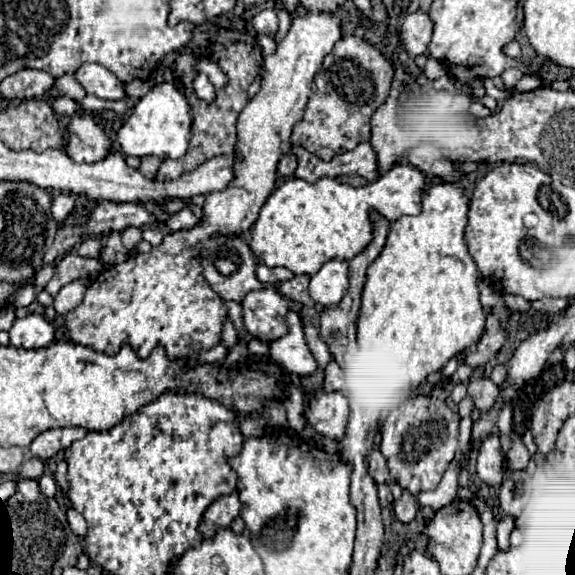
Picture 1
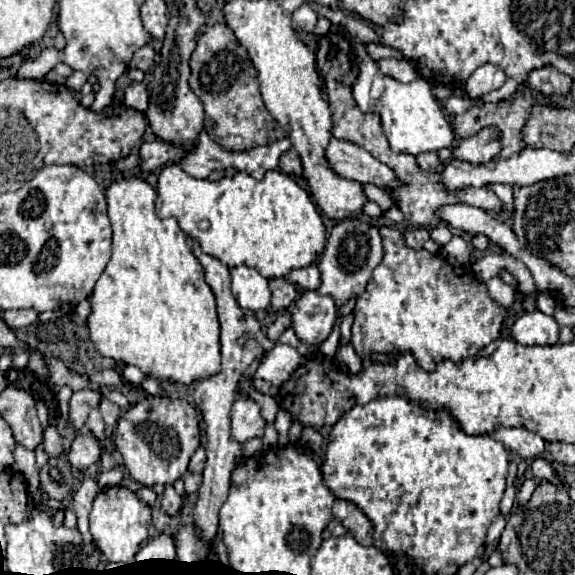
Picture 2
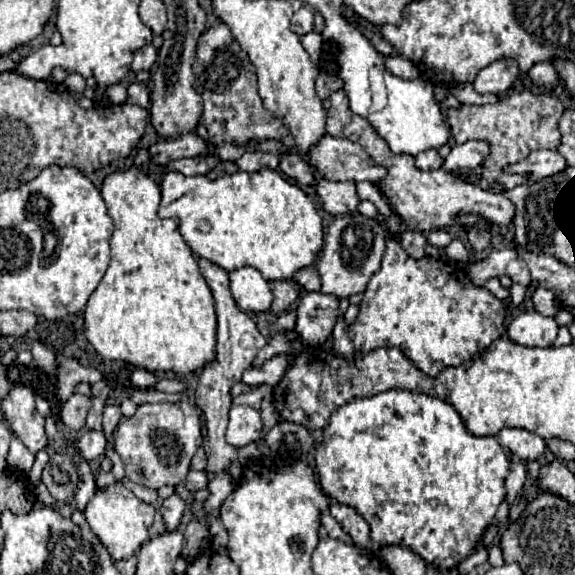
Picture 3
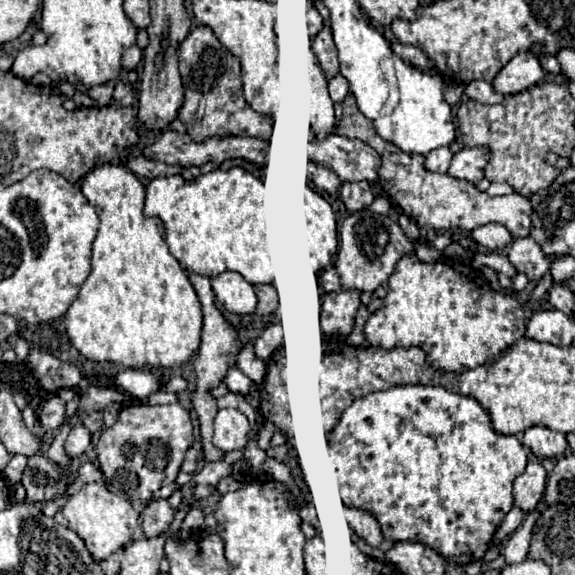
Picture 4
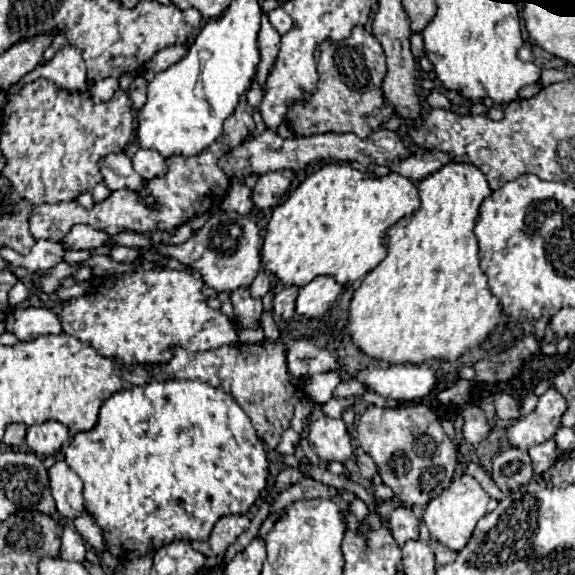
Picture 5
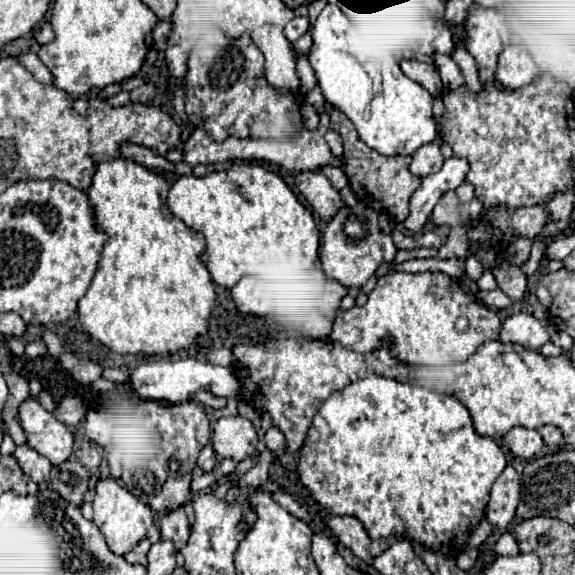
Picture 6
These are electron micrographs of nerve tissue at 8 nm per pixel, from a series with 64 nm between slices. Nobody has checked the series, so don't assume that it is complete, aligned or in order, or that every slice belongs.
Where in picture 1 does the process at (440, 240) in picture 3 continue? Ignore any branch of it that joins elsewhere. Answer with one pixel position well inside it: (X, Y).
(132, 237)

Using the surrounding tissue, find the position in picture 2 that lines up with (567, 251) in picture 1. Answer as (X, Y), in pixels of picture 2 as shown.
(11, 259)

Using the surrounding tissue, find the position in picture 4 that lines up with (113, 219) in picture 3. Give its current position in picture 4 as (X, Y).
(98, 220)

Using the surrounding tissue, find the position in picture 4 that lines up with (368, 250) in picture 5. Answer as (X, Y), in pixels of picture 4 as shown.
(191, 251)

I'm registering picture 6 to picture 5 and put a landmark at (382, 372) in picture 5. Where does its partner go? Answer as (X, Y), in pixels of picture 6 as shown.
(178, 369)

